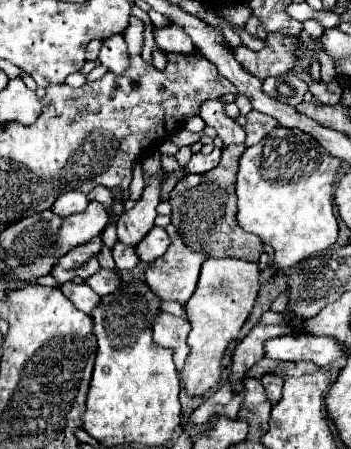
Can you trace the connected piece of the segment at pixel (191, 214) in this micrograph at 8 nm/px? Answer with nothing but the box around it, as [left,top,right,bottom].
[169,144,263,262]

